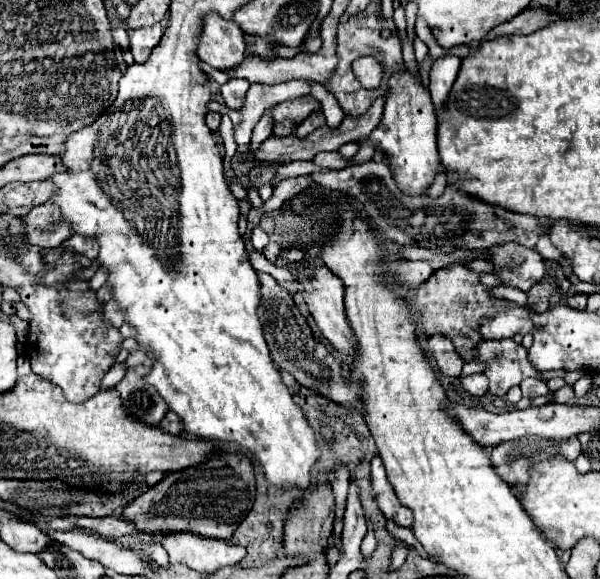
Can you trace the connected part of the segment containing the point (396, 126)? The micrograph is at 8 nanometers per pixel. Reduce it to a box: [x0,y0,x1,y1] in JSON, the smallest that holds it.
[369,69,441,195]

